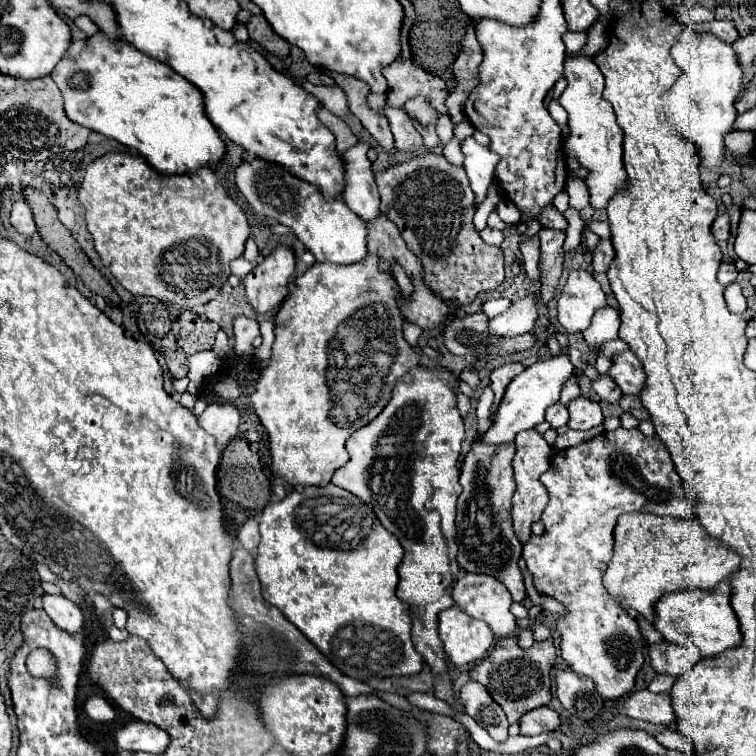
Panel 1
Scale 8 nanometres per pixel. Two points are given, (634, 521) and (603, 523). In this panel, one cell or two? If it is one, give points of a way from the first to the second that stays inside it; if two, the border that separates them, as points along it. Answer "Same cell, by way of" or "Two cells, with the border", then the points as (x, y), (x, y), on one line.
Two cells, with the border (603, 578), (607, 571), (608, 563), (612, 560), (614, 552), (613, 532), (617, 518), (620, 515), (629, 512), (648, 512), (664, 517), (689, 517)

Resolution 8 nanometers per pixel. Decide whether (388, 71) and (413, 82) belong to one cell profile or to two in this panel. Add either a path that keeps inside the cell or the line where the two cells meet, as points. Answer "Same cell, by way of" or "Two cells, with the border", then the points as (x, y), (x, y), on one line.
Same cell, by way of (401, 81)

